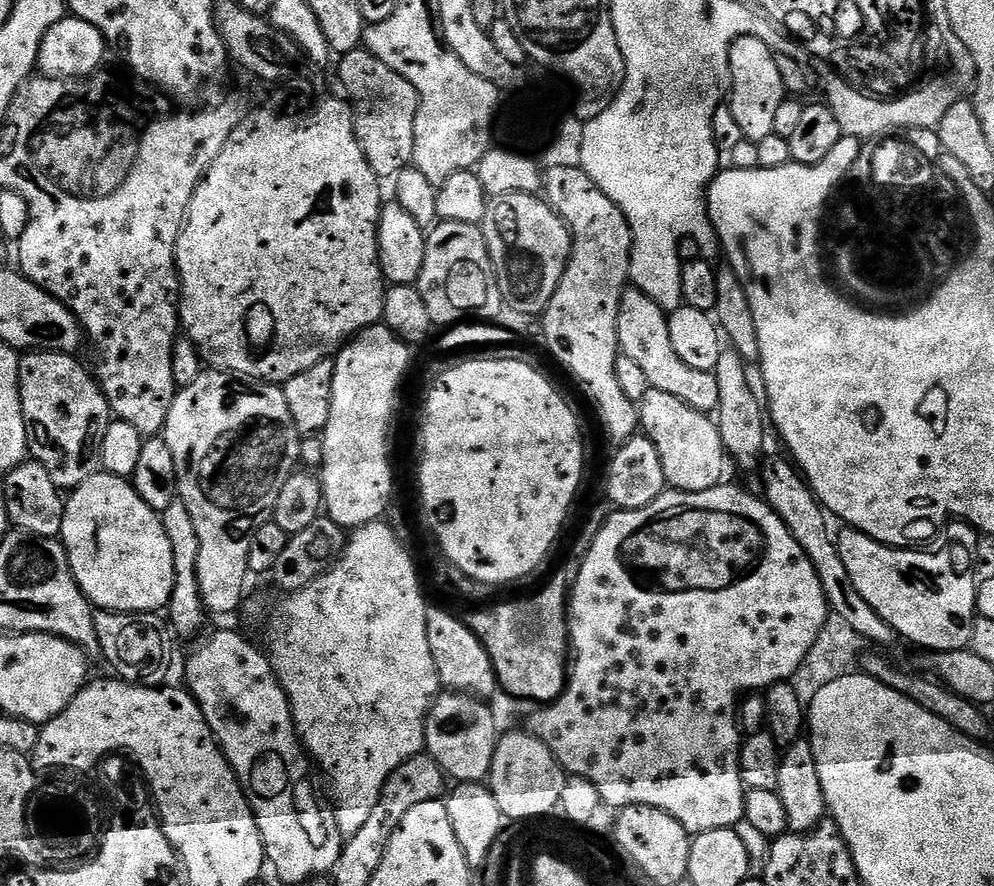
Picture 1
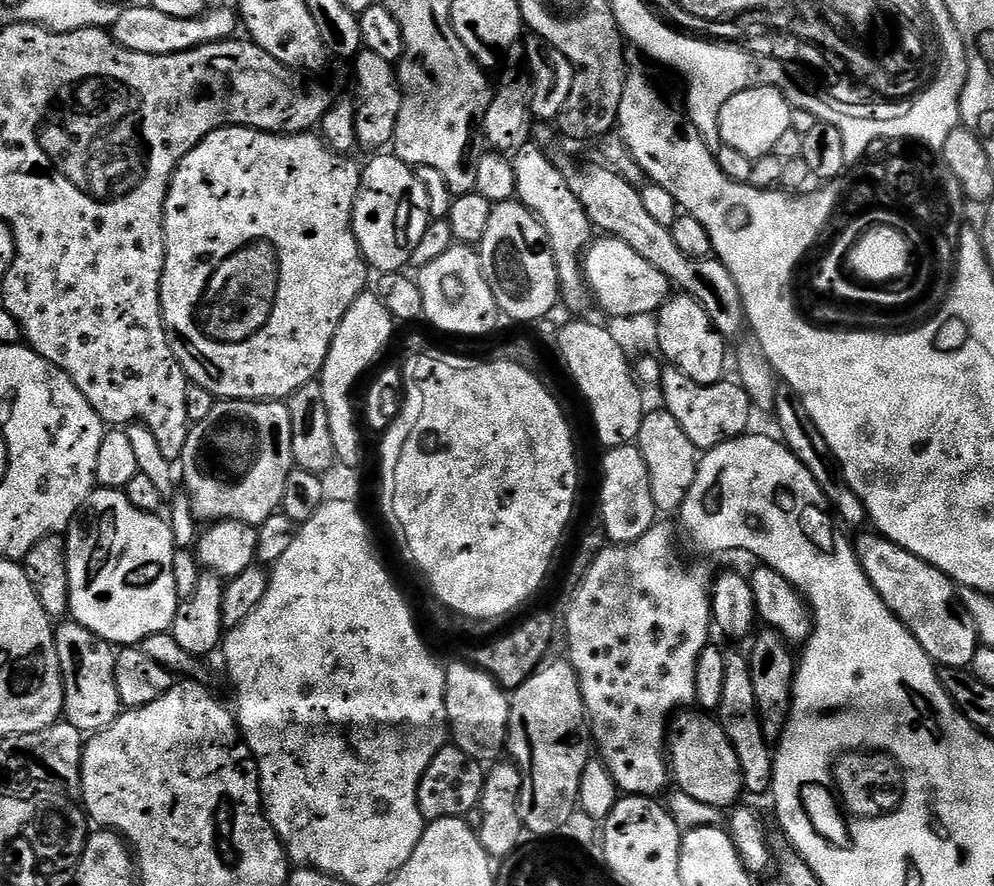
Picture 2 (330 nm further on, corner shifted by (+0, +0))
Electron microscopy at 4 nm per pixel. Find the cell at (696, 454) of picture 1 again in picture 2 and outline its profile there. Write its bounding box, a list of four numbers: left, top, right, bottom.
[634,410,698,514]

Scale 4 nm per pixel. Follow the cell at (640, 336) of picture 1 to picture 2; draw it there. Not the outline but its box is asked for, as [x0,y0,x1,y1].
[658,366,754,450]

